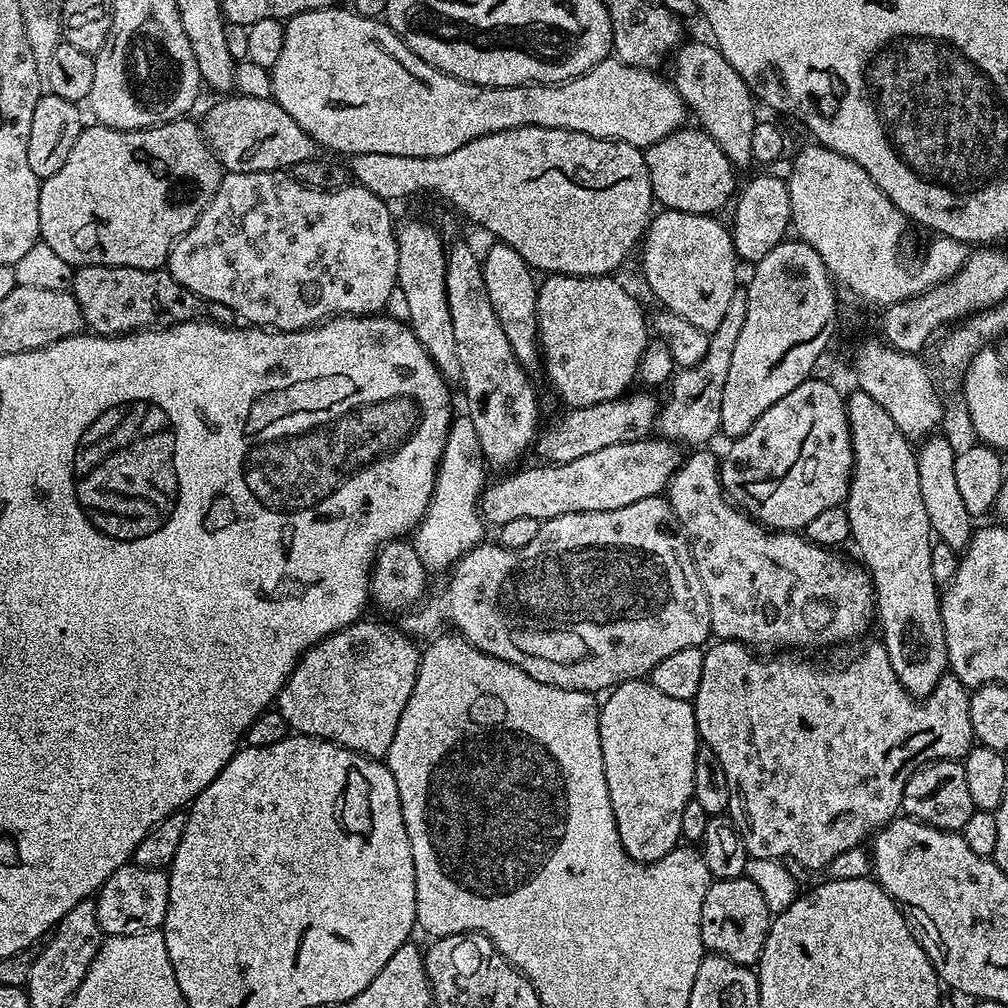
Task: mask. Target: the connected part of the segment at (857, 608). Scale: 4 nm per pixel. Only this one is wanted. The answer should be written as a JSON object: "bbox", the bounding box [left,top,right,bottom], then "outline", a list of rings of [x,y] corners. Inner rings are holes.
{"bbox":[666,450,874,654],"outline":[[[696,450],[691,454],[693,456],[685,455],[683,457],[682,463],[679,468],[677,468],[675,474],[672,476],[671,482],[668,484],[666,489],[666,499],[668,501],[668,505],[672,507],[674,510],[674,514],[676,515],[677,520],[680,521],[682,525],[682,531],[684,537],[688,539],[688,548],[692,551],[692,561],[694,562],[694,566],[698,570],[698,578],[702,578],[702,586],[706,590],[706,598],[710,602],[710,626],[712,627],[712,636],[715,637],[716,640],[737,640],[740,644],[746,644],[749,648],[755,650],[760,654],[772,654],[775,648],[832,648],[835,644],[848,644],[851,640],[856,640],[860,635],[863,634],[864,631],[867,630],[868,627],[873,627],[874,624],[874,589],[872,586],[872,578],[868,575],[867,571],[859,563],[851,564],[848,560],[843,560],[839,555],[841,554],[839,551],[830,549],[830,548],[819,548],[817,544],[812,544],[809,540],[807,540],[799,531],[794,532],[782,532],[779,530],[769,530],[764,527],[763,524],[758,523],[757,520],[752,519],[751,516],[748,515],[747,512],[736,507],[735,504],[732,503],[731,500],[728,499],[727,496],[724,495],[723,488],[720,487],[720,460],[718,456],[715,456],[712,452],[704,452],[708,450]]]}

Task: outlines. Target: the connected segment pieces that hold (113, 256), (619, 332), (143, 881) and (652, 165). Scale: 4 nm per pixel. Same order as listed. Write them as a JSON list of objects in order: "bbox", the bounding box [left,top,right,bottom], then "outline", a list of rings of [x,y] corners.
[{"bbox":[38,118,225,270],"outline":[[[192,118],[166,122],[162,126],[153,128],[143,128],[127,132],[117,128],[107,128],[104,124],[95,122],[89,123],[78,134],[78,142],[70,149],[70,158],[62,162],[62,170],[58,174],[50,174],[40,185],[40,197],[38,198],[38,222],[40,223],[40,240],[46,246],[50,246],[59,258],[65,260],[71,266],[82,264],[101,264],[102,266],[130,266],[131,268],[141,268],[150,270],[151,268],[164,268],[168,262],[168,254],[177,240],[183,238],[191,228],[196,225],[202,210],[214,198],[218,190],[220,180],[224,177],[225,171],[220,166],[220,160],[208,149],[207,142],[200,132],[199,123]]]},{"bbox":[536,274,650,408],"outline":[[[548,274],[539,281],[536,293],[536,335],[540,345],[542,357],[542,369],[548,375],[548,380],[552,383],[552,388],[565,400],[568,408],[585,408],[594,406],[598,402],[607,400],[619,400],[633,387],[633,382],[637,379],[637,372],[642,362],[643,352],[647,350],[650,341],[650,320],[644,317],[644,308],[616,281],[612,276],[557,276]]]},{"bbox":[94,862,169,937],"outline":[[[131,862],[122,865],[114,870],[114,874],[110,874],[94,897],[101,933],[105,937],[129,936],[159,929],[166,918],[169,898],[167,871],[150,870]]]},{"bbox":[643,126,737,216],"outline":[[[685,126],[666,134],[666,138],[643,149],[643,154],[655,203],[665,209],[703,216],[716,214],[737,191],[737,169],[730,158],[722,154],[718,142],[714,142],[714,138],[710,138],[710,134],[699,126]]]}]

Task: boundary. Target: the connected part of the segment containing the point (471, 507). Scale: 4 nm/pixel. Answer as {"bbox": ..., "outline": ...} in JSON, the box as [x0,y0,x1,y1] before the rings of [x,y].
{"bbox":[410,420,486,574],"outline":[[[461,420],[457,421],[444,447],[428,508],[410,536],[412,548],[422,558],[422,566],[432,574],[447,573],[456,561],[485,539],[486,521],[480,514],[480,496],[486,487],[486,461],[478,442],[478,430],[472,428],[471,420]]]}

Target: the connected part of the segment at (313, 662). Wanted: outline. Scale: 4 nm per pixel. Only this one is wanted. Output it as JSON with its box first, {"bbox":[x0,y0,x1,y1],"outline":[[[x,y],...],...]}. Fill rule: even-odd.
{"bbox":[274,618,422,758],"outline":[[[361,618],[309,648],[296,663],[274,704],[293,733],[329,740],[362,756],[384,758],[390,742],[394,742],[398,718],[402,718],[402,710],[406,710],[406,702],[414,690],[422,652],[419,647],[416,649],[407,631],[399,632],[388,624],[375,624],[368,619]]]}

